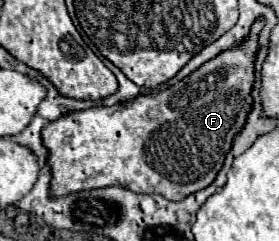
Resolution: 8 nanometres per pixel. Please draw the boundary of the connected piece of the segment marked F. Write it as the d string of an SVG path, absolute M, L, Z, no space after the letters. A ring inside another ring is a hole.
M256 20L246 42L206 62L176 86L158 90L156 94L140 94L120 106L96 106L70 112L54 122L48 122L40 134L42 144L48 150L46 162L50 166L50 194L58 198L80 190L124 186L132 192L162 194L168 200L182 200L212 184L234 136L244 128L246 116L252 108L250 88L254 82L254 54L258 50L256 40L262 24L262 20Z

